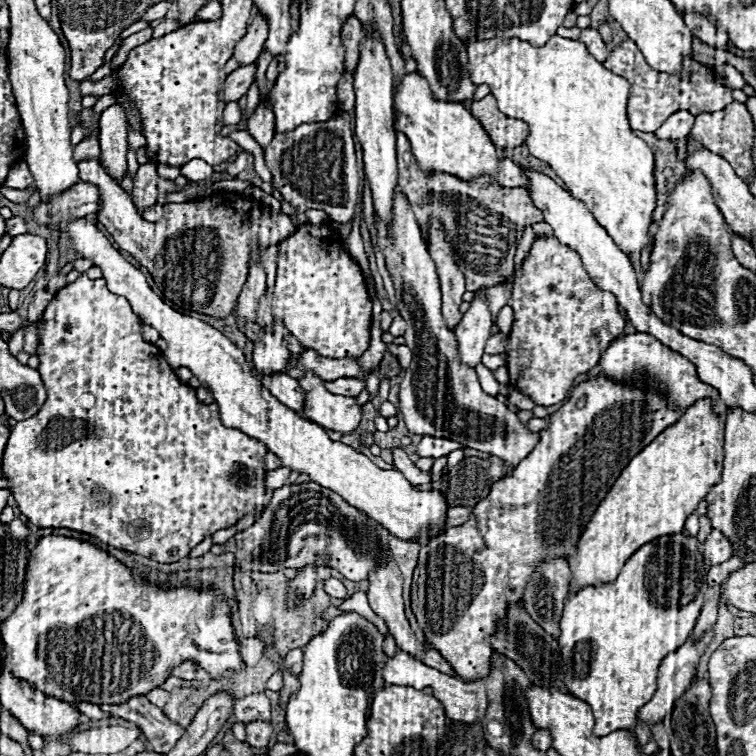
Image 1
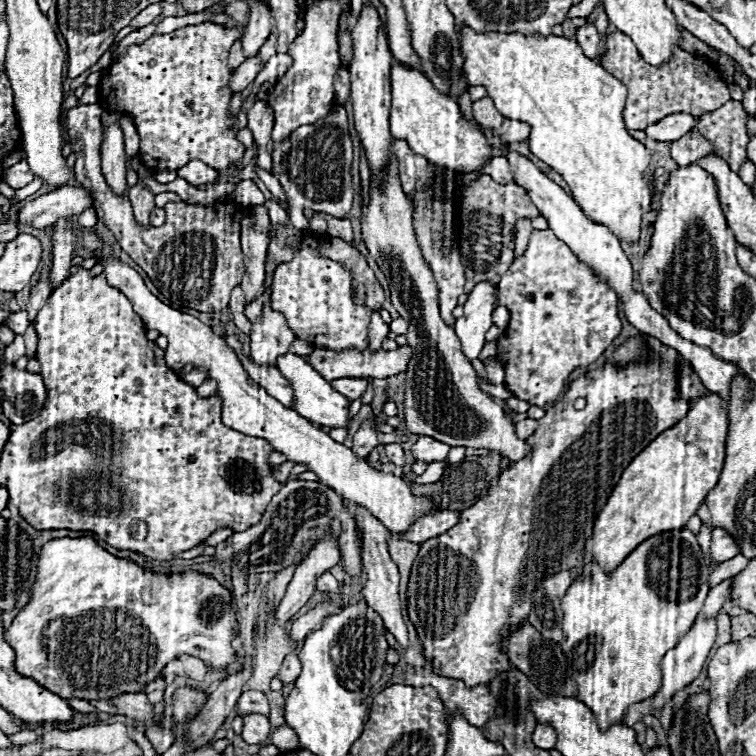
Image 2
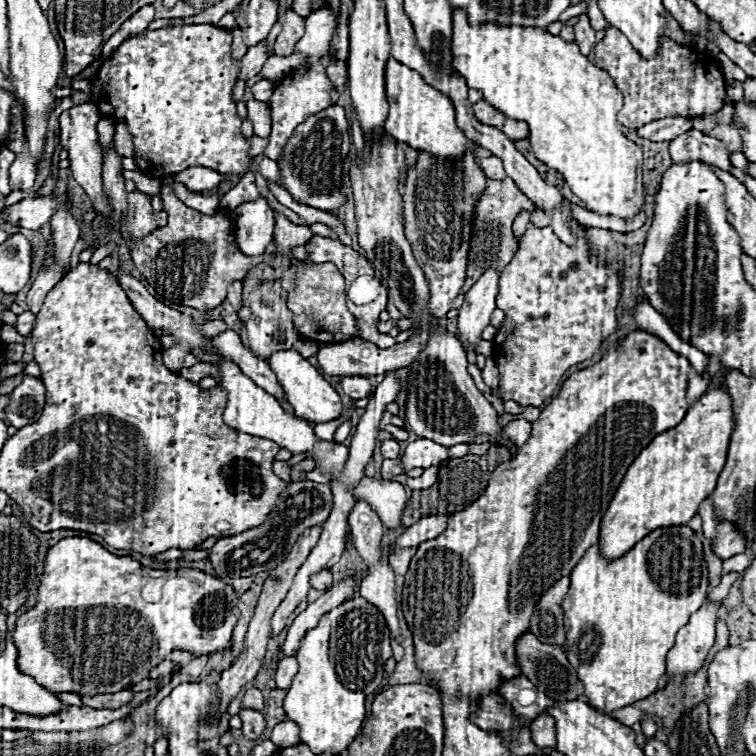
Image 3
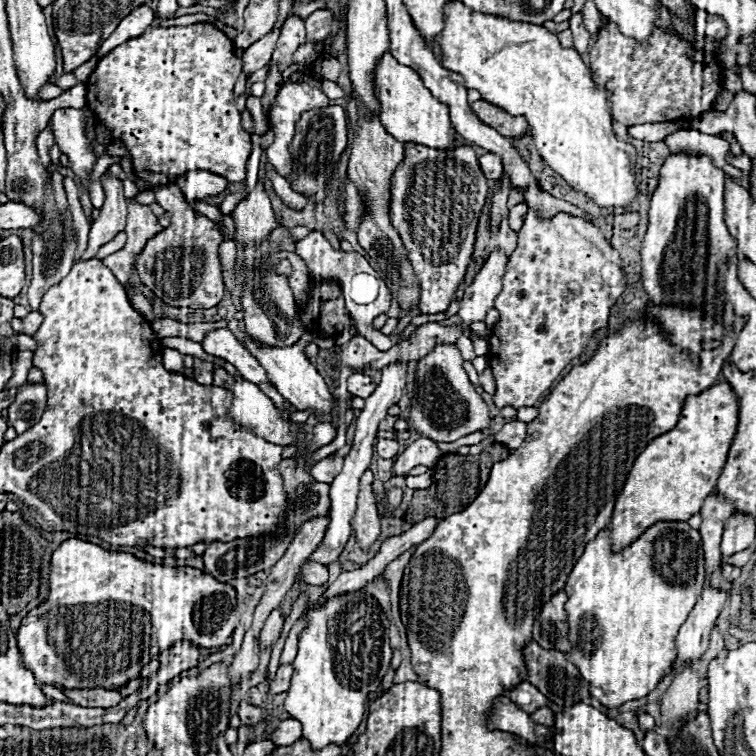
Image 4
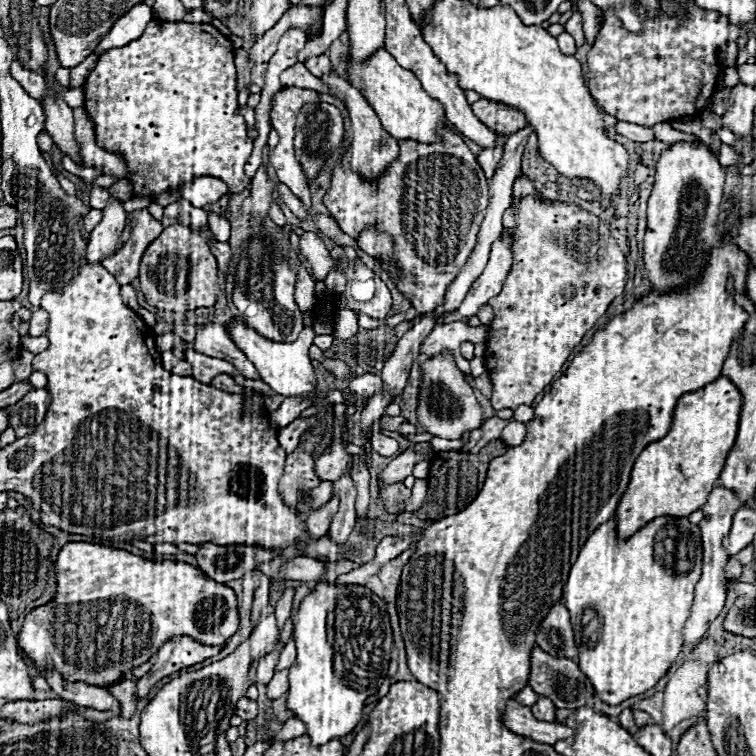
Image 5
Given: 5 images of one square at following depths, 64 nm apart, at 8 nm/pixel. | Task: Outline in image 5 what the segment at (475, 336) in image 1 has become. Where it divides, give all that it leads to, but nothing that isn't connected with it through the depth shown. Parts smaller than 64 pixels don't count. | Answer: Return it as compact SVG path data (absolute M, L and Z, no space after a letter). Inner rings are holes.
M504 228L500 238L492 244L490 260L488 260L484 272L472 284L468 296L464 298L464 302L458 308L458 312L462 316L466 316L466 318L476 316L480 306L484 306L492 296L500 294L500 288L504 284L504 276L508 276L508 272L512 268L512 260L514 260L510 236L512 236L512 230Z

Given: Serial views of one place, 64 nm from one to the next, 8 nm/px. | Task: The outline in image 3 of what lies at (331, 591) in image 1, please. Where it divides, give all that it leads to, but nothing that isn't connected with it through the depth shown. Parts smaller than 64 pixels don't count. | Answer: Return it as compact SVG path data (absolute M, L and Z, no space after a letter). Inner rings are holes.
M318 570L316 574L312 574L310 584L312 584L312 588L316 588L316 590L326 590L326 588L330 588L330 586L332 586L332 574L330 574L330 570Z

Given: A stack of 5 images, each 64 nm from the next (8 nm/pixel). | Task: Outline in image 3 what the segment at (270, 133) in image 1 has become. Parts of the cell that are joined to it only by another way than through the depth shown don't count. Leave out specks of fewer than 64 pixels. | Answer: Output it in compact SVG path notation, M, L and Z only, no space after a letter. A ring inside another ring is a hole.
M248 100L248 118L254 124L254 134L260 138L270 136L270 108L266 102Z

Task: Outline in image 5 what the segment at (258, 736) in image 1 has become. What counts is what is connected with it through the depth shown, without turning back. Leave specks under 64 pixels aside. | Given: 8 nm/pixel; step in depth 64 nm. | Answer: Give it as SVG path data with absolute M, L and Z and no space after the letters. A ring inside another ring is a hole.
M240 698L238 706L236 706L236 714L238 714L242 720L254 720L256 714L258 714L258 706L256 706L254 700Z

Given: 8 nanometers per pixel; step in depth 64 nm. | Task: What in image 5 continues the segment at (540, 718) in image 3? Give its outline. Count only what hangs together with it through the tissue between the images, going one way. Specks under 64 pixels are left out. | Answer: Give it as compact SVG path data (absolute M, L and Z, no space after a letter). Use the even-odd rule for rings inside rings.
M540 696L538 702L532 706L532 714L538 718L538 720L548 720L552 722L554 720L554 712L556 712L556 706L552 704L552 700L548 696Z

